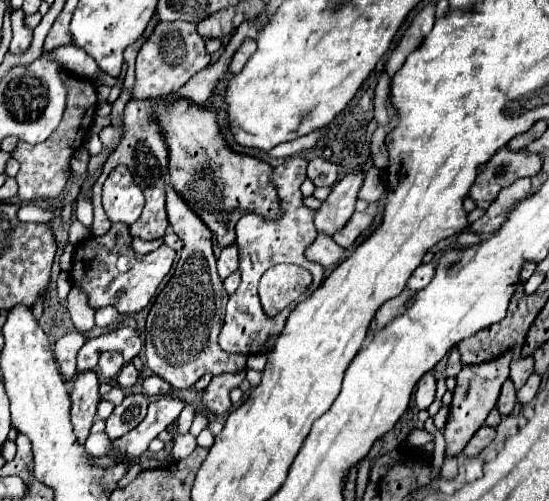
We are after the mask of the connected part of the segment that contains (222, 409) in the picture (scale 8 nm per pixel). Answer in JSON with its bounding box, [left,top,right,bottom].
[201,371,245,415]

